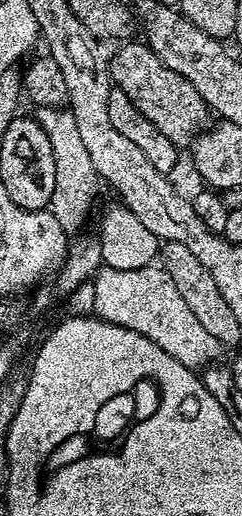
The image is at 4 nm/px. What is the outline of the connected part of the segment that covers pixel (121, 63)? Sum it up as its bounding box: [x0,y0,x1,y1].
[109,41,208,147]

